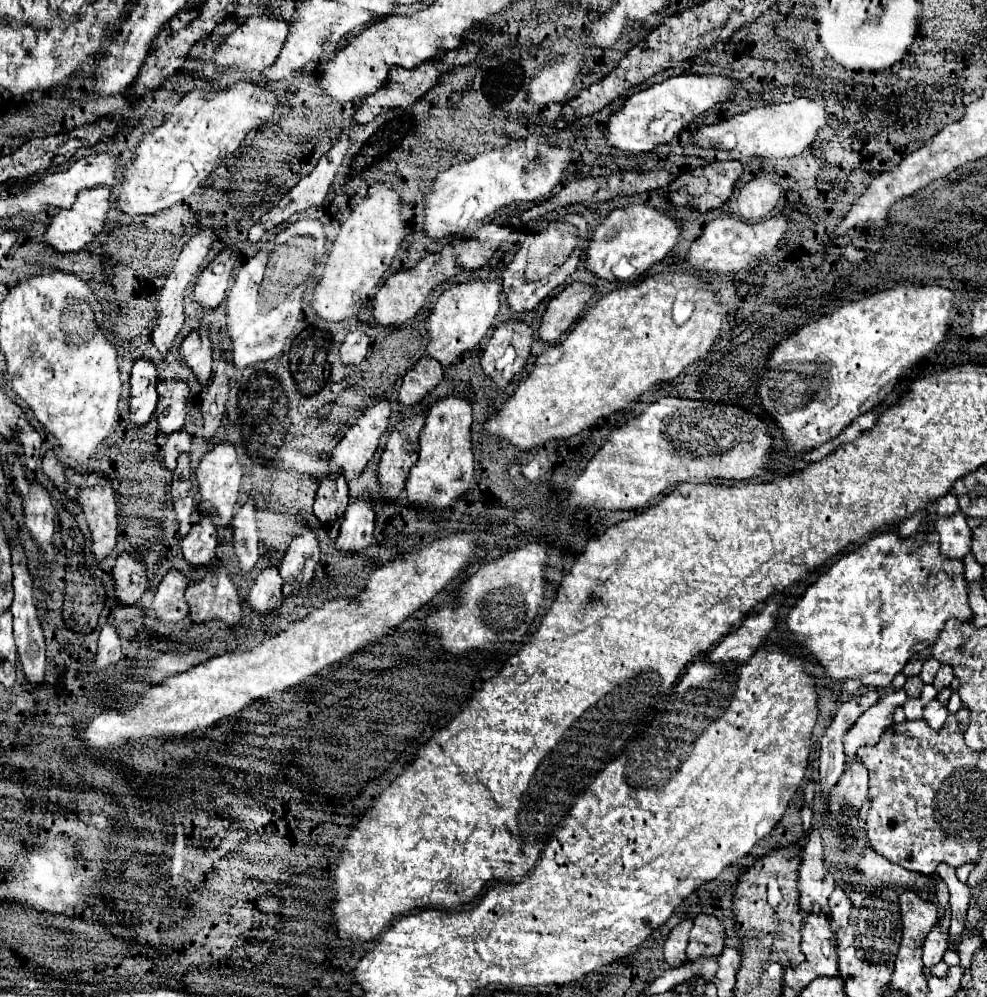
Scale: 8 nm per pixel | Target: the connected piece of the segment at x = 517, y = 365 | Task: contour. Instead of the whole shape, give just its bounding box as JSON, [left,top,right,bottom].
[481,322,533,390]

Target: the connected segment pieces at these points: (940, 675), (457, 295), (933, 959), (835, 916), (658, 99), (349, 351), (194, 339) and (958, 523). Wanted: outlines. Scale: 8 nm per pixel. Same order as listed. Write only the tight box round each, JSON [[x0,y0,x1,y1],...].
[[933,664,953,692],[427,280,501,368],[923,922,949,978],[829,888,851,928],[605,76,737,154],[339,330,369,366],[179,330,213,384],[935,510,971,558]]

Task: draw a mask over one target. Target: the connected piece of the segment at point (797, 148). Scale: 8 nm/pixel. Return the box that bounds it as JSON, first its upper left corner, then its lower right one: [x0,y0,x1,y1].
[691,98,829,160]

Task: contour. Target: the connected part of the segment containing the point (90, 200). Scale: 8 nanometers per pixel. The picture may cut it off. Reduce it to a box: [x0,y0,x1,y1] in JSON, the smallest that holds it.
[43,186,113,252]

